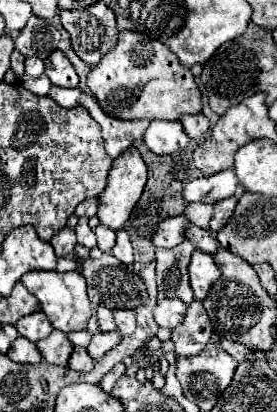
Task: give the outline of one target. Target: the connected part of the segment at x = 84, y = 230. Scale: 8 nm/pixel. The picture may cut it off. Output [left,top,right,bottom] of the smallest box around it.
[75,217,97,249]

